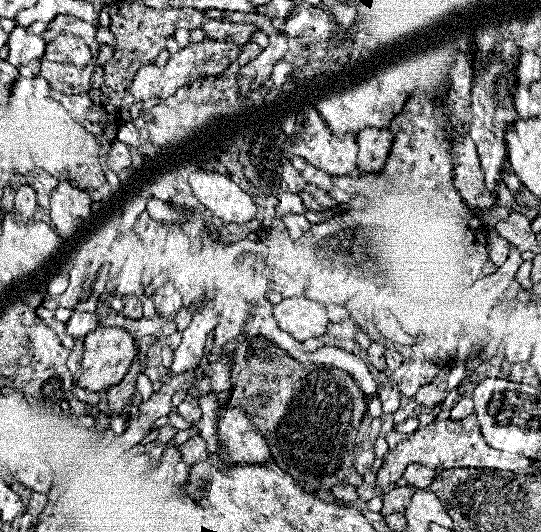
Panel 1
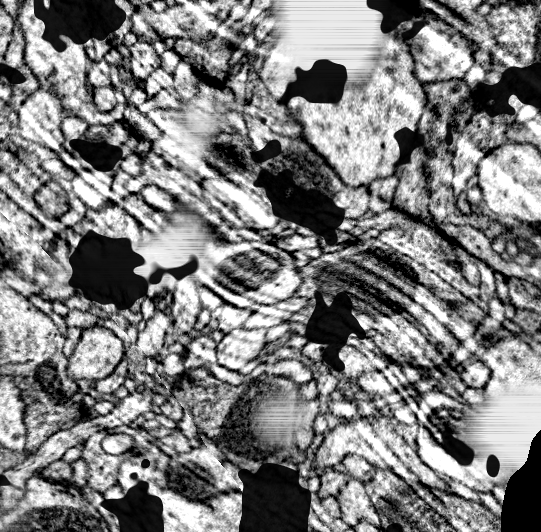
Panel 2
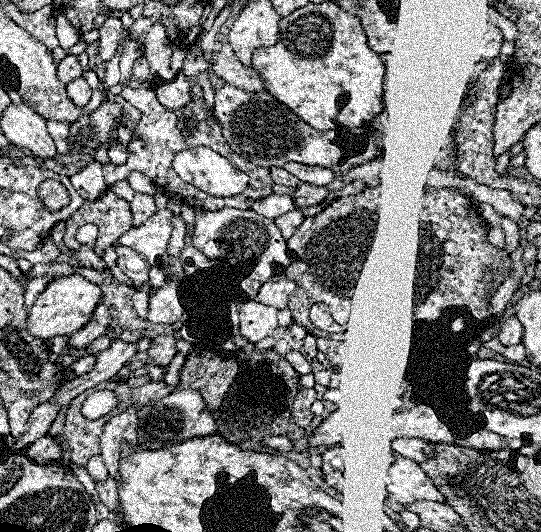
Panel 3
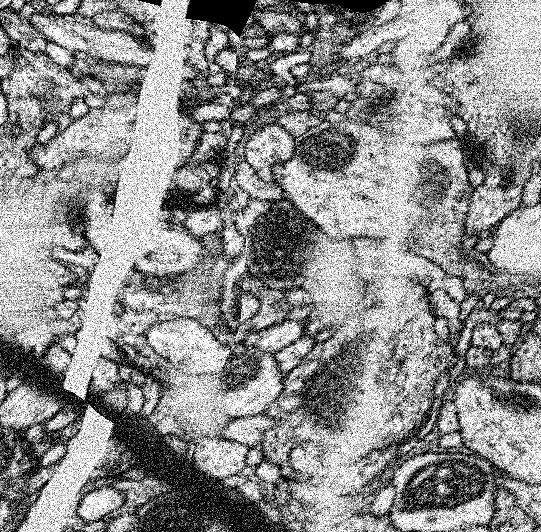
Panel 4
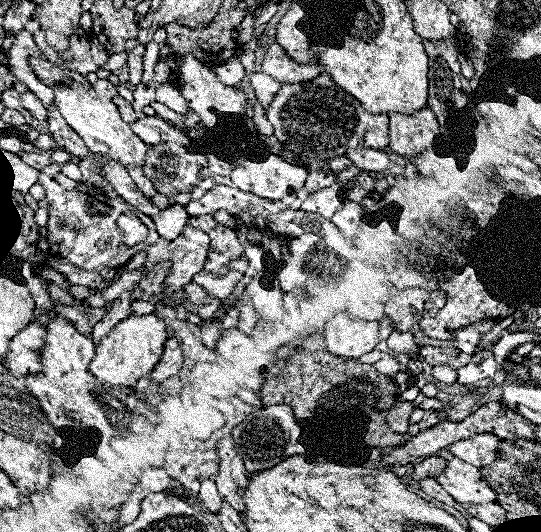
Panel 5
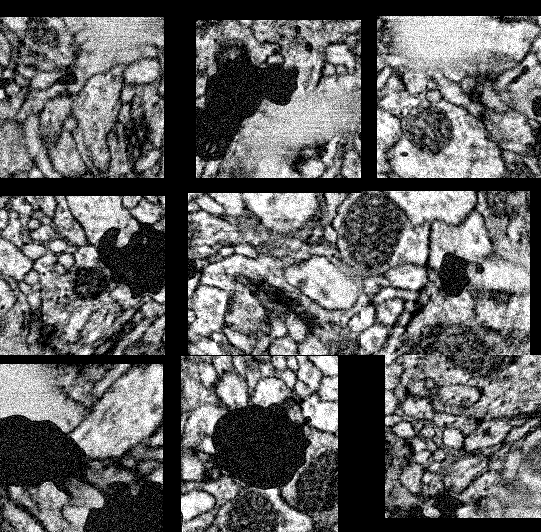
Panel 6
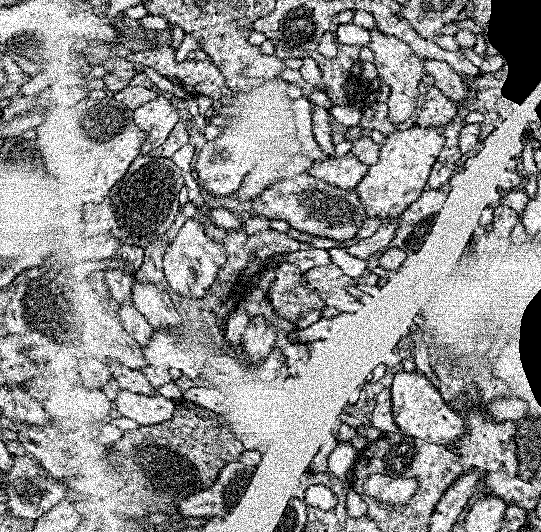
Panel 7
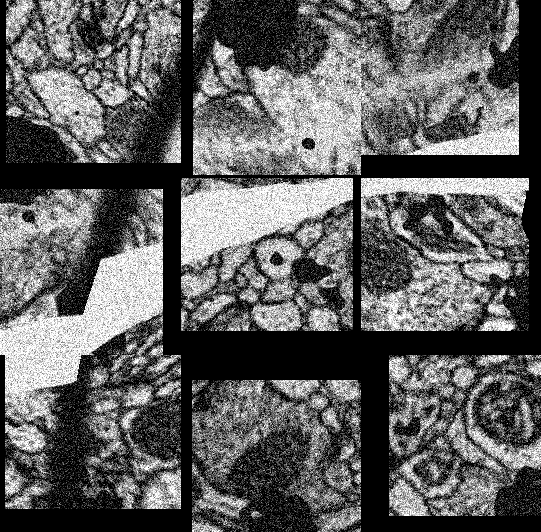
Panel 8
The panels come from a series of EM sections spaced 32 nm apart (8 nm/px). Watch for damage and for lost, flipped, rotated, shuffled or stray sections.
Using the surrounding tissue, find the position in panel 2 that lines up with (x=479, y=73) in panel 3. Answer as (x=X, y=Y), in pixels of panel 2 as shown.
(x=444, y=97)

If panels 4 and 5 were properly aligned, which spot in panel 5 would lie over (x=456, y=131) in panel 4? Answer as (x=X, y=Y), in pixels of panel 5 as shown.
(x=453, y=27)

